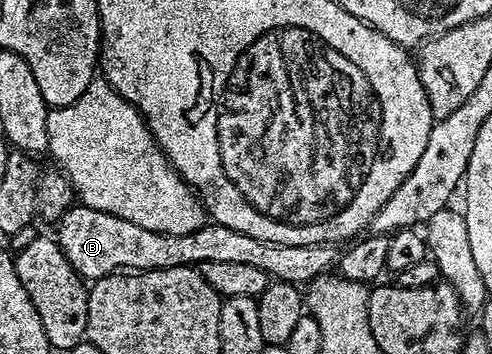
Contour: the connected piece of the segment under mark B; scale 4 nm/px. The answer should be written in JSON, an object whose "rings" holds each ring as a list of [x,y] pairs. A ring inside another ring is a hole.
{"rings":[[[75,204],[58,219],[55,237],[61,251],[78,275],[86,280],[105,278],[120,270],[166,270],[171,267],[199,266],[207,260],[232,261],[254,265],[272,279],[302,285],[305,278],[305,254],[303,245],[281,245],[261,241],[246,233],[236,232],[214,222],[207,222],[193,233],[169,234],[151,232],[122,217],[99,212],[90,206]]]}

